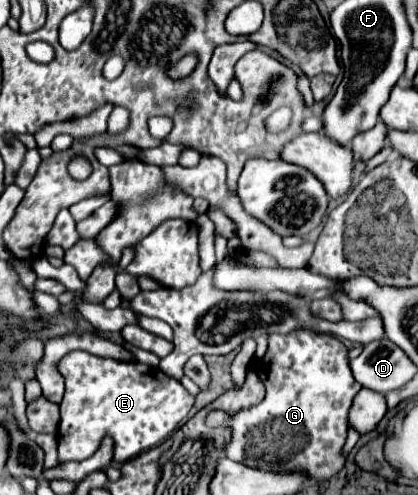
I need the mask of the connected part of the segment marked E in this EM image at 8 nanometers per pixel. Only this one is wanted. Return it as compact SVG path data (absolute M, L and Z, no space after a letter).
M72 351L60 359L58 371L66 381L57 433L62 463L92 457L106 433L114 439L113 461L124 463L168 439L194 405L194 397L180 381L138 361L116 361Z

